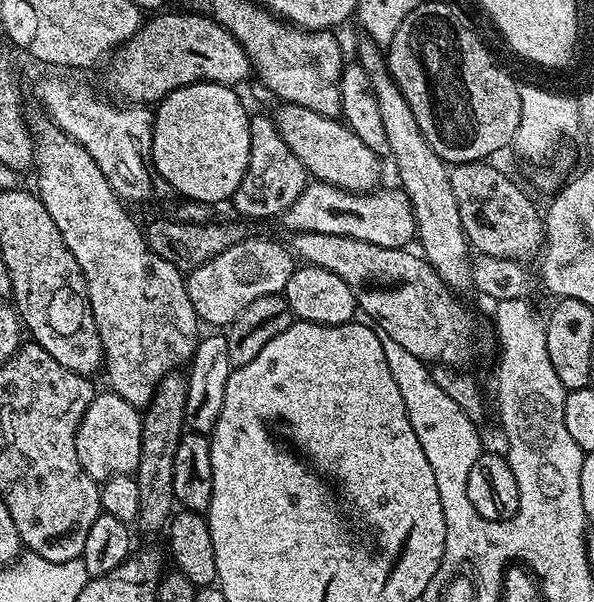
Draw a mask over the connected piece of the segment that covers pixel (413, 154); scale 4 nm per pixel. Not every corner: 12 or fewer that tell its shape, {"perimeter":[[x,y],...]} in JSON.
{"perimeter":[[371,40],[388,154],[414,208],[422,257],[454,292],[474,286],[449,163],[430,148]]}

